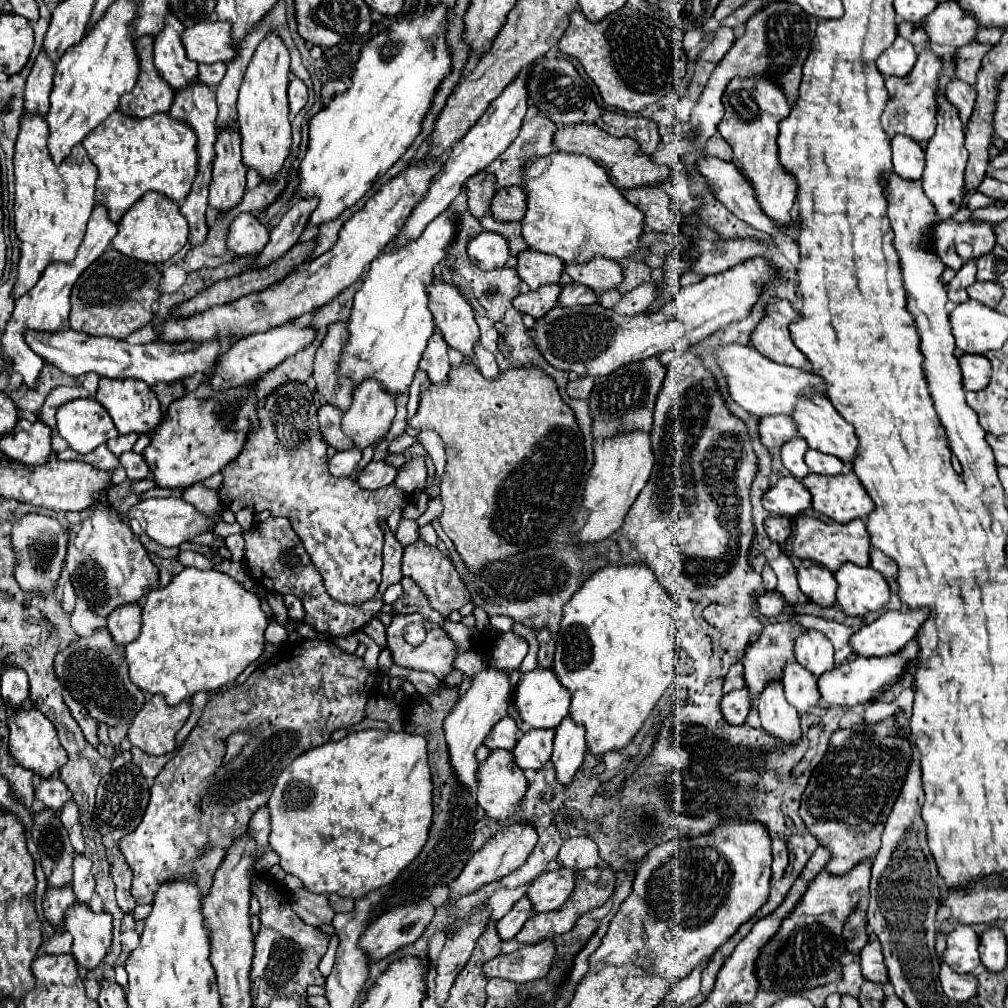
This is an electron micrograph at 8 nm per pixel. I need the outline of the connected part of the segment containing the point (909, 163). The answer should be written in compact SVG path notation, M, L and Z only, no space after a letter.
M893 136L893 170L907 180L921 180L925 166L925 150L909 136Z

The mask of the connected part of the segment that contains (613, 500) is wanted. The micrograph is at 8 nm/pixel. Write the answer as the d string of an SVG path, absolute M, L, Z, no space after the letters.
M623 432L621 436L611 436L605 440L595 440L595 464L585 484L583 510L575 516L571 532L583 542L597 542L611 536L623 522L623 516L645 488L653 460L653 448L649 442L649 432Z

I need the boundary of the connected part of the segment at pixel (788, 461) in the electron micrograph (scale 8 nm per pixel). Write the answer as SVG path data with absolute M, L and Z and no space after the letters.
M793 438L791 442L787 442L781 450L781 460L783 460L783 466L799 480L803 480L807 474L809 474L809 468L803 460L805 452L809 450L809 444L805 444L803 438Z

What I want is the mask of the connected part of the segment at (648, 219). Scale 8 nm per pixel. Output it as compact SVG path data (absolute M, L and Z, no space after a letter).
M641 186L641 188L631 188L631 190L625 190L623 192L625 198L635 204L643 214L645 214L645 224L651 228L651 230L657 230L657 232L673 232L679 228L677 224L677 214L673 212L671 208L671 198L669 194L663 190L663 188L647 188L647 186Z

